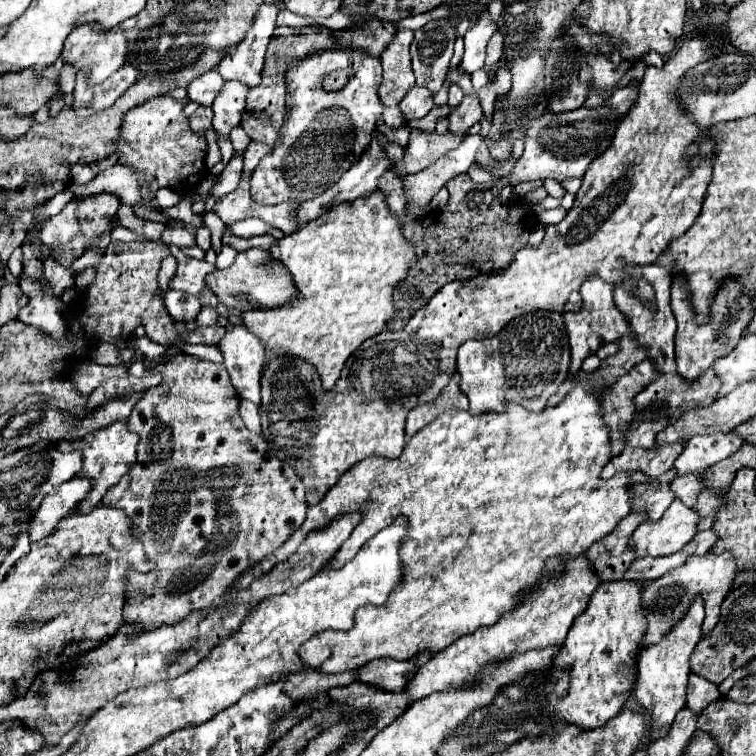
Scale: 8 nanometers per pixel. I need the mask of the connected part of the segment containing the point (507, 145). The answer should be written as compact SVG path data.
M495 141L495 143L491 143L491 147L489 147L489 153L491 153L491 157L493 157L495 161L505 161L505 159L509 159L509 157L511 157L511 151L513 151L511 141Z

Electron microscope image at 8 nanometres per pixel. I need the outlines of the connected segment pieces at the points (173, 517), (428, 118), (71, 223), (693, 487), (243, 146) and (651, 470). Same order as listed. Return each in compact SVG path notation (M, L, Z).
M173 355L169 357L167 361L159 363L157 367L163 375L163 381L161 385L149 389L149 393L145 393L137 405L133 407L133 413L131 417L127 419L127 427L129 431L137 433L139 435L139 445L137 445L137 463L135 467L125 475L121 477L121 481L111 487L101 503L105 507L119 507L125 511L125 515L131 519L133 523L133 533L141 539L141 543L145 545L145 557L149 561L155 563L155 567L147 573L139 573L139 571L127 571L127 583L125 583L125 603L123 603L123 619L125 623L129 625L135 625L137 629L143 629L143 631L153 631L161 625L173 625L173 623L181 623L187 615L195 613L195 611L203 611L203 609L211 609L219 597L233 585L233 581L245 571L249 569L253 563L259 563L265 555L273 553L277 547L281 547L289 535L301 527L301 523L305 521L305 511L307 511L307 501L305 501L305 487L301 483L301 479L297 477L297 473L293 471L293 467L287 463L287 461L281 461L277 459L275 451L269 451L269 447L263 447L263 445L257 445L257 443L265 443L265 439L261 435L253 435L247 431L243 419L239 417L239 399L233 385L231 385L231 379L229 379L229 373L225 371L225 365L223 363L211 363L211 361L203 361L203 359L197 359L197 357L191 357L191 355Z
M445 105L445 107L441 107L441 109L433 109L429 115L425 115L423 119L417 119L417 121L411 121L409 123L409 127L413 127L413 129L421 129L421 131L433 131L435 129L435 123L437 123L437 119L439 117L443 117L443 115L449 115L449 107Z
M79 201L67 203L67 205L61 209L59 215L55 215L55 217L51 217L51 219L45 219L45 221L41 223L39 239L41 239L43 245L47 245L47 247L59 247L59 245L69 243L69 241L79 233L77 219L75 219L77 203L79 203Z
M679 475L671 481L671 491L675 493L675 499L679 499L685 507L695 505L695 499L701 493L701 489L701 475Z
M235 127L233 129L233 135L229 137L231 143L233 143L233 149L235 149L235 155L243 155L251 143L251 139L247 137L247 133L241 129L241 127Z
M683 443L653 447L649 451L639 449L639 447L635 447L635 449L625 447L621 455L611 459L603 467L601 479L609 479L617 473L633 473L633 471L641 471L647 477L657 479L659 475L663 475L665 471L669 471L673 467L673 461L677 459L677 455L681 451L683 451Z

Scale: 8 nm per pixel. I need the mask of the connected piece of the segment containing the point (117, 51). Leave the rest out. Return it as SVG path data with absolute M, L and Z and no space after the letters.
M77 27L69 33L69 37L63 43L61 51L61 61L69 63L77 71L83 71L87 75L87 83L101 83L105 81L111 73L115 73L119 67L125 65L125 55L129 51L129 43L123 33L113 33L113 31L99 31L95 27Z

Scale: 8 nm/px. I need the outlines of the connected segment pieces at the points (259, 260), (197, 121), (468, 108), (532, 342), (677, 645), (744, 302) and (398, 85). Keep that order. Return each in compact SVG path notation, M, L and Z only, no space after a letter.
M249 249L243 253L237 253L235 263L223 271L215 269L205 277L205 283L209 283L211 291L217 295L217 299L225 307L239 307L239 309L249 309L251 303L241 301L239 295L249 295L263 307L277 307L287 301L297 299L297 291L293 287L293 281L289 273L279 265L279 263L267 263L267 251L263 249Z
M199 107L195 111L195 115L191 115L191 129L195 133L205 135L207 133L207 127L211 127L211 119L213 119L211 107Z
M475 95L463 99L463 103L449 115L449 131L455 135L465 135L471 125L475 125L483 117L481 103Z
M549 311L527 313L513 319L491 339L465 341L459 347L457 371L461 375L459 387L467 395L473 415L503 413L503 401L517 403L527 411L541 411L569 373L569 343L563 315Z
M701 599L695 601L695 605L687 611L685 619L665 635L665 639L659 645L653 645L645 649L639 655L639 675L635 681L635 697L637 703L651 715L649 725L649 743L665 737L671 729L671 723L675 721L675 715L685 707L685 689L687 689L687 677L689 677L689 657L695 649L695 645L701 639L701 623L703 623L703 603Z
M675 277L673 289L671 289L671 309L677 319L677 335L675 335L675 357L677 357L677 373L685 381L699 379L719 357L729 355L733 347L739 343L745 327L749 325L749 319L753 315L753 301L743 295L741 285L737 281L725 281L725 285L715 295L715 303L711 303L711 323L709 325L697 325L695 313L691 309L691 301L687 295L685 279Z
M397 29L389 47L381 53L383 81L379 85L379 97L385 107L395 107L403 101L407 91L415 85L411 71L409 45L413 41L413 31Z

